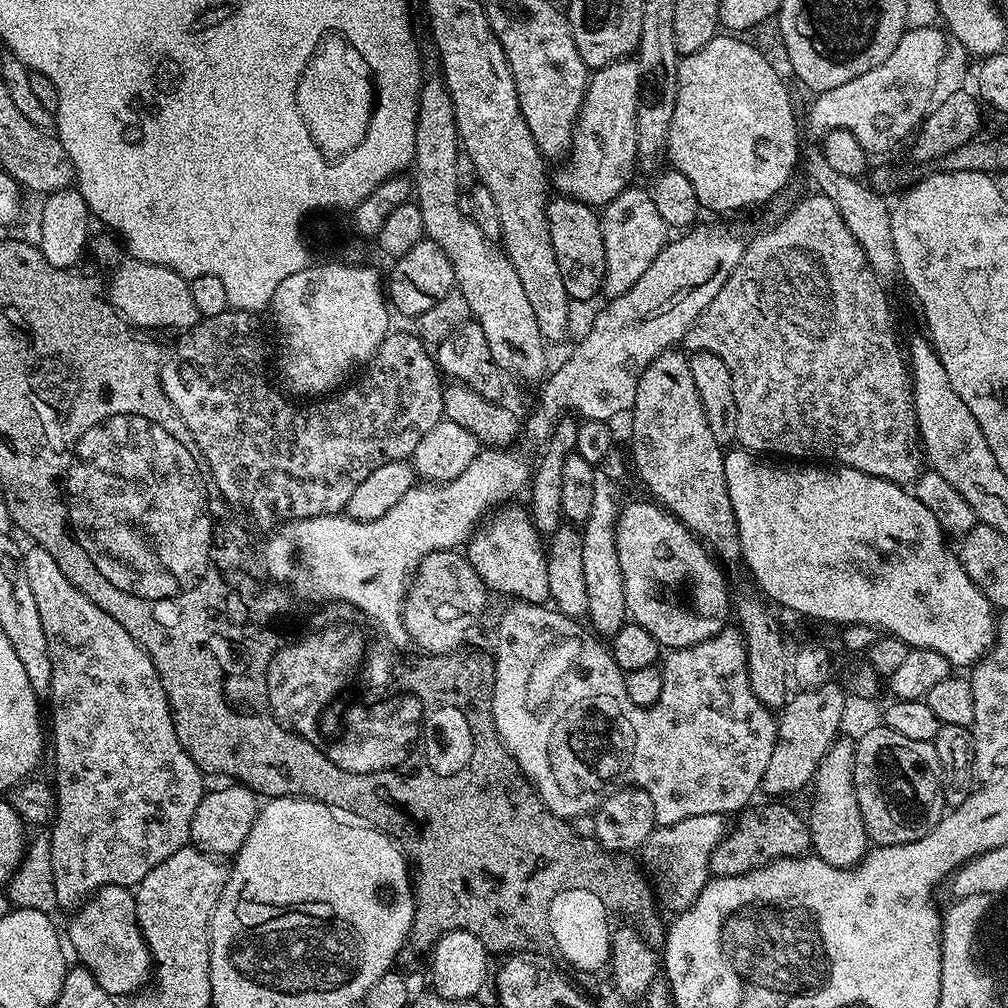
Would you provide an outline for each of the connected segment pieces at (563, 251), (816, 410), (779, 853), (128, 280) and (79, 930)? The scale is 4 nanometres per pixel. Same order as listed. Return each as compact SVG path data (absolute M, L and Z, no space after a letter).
M557 195L548 202L548 225L550 242L554 242L554 258L558 258L558 270L562 270L566 294L573 300L595 301L604 287L604 243L597 209L580 200Z
M811 194L800 200L769 232L747 241L738 266L730 274L726 286L718 290L714 302L698 314L694 326L686 330L682 341L689 353L709 352L718 354L722 362L730 370L734 378L734 402L738 402L738 430L736 440L739 447L749 452L767 454L772 458L787 458L792 462L827 462L832 466L862 470L867 476L877 476L901 486L911 486L920 477L926 460L918 443L916 430L916 411L912 405L912 386L910 373L906 363L902 344L896 341L896 328L892 325L892 312L888 309L888 300L884 297L882 281L874 274L870 262L866 262L866 254L862 246L846 230L846 222L842 222L842 214L838 214L838 206L830 202L830 198L819 194Z
M764 802L749 806L739 813L734 827L718 842L717 848L710 854L709 873L713 877L737 876L753 872L771 860L779 860L782 856L803 856L811 849L812 835L808 829L808 821L799 816L784 802Z
M128 258L125 264L114 268L111 269L110 279L106 284L106 299L129 324L140 330L187 330L200 323L202 317L198 306L194 306L194 298L190 295L190 286L185 277L169 268L135 258Z
M113 884L100 888L75 909L71 916L68 936L66 932L67 943L70 948L72 943L72 948L80 959L77 961L88 968L90 974L94 974L98 986L102 986L106 994L128 998L149 983L154 972L152 955L136 921L136 897L129 889Z

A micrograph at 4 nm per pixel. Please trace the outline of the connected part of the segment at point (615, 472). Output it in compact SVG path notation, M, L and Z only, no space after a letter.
M613 454L604 459L603 464L599 465L596 477L594 478L594 506L590 506L590 518L586 518L586 522L582 526L580 537L582 538L582 575L586 578L586 602L588 603L588 615L586 617L587 623L590 622L591 631L599 634L601 637L610 638L615 632L623 626L623 624L629 619L628 607L626 606L626 586L624 585L624 579L622 578L622 562L618 562L618 546L616 545L616 519L620 516L622 511L621 505L616 505L616 499L620 496L620 484L616 480L620 480L624 476L624 464L626 468L626 460L619 456L619 454Z

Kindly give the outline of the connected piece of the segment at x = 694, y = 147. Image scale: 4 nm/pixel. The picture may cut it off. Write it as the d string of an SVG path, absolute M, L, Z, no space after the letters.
M717 34L702 50L681 55L678 66L678 82L676 83L678 98L674 102L674 122L670 122L670 134L668 135L668 147L666 149L667 159L671 167L677 168L694 186L694 194L698 194L698 202L701 209L712 212L736 212L739 208L748 208L751 204L764 204L771 196L776 196L788 184L792 171L797 171L798 161L802 156L802 143L796 137L796 114L792 110L792 102L788 94L788 88L784 85L782 77L776 73L776 68L755 48L747 44L744 38L736 34Z

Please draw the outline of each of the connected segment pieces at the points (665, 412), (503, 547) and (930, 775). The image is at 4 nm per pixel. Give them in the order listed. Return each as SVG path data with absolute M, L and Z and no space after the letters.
M669 350L664 352L658 358L654 358L654 362L650 362L650 366L646 366L646 374L642 374L642 378L638 382L638 394L634 398L634 406L630 413L630 419L632 419L632 460L630 456L630 464L631 467L632 464L636 467L636 472L640 475L641 482L648 487L649 493L647 492L647 495L651 497L655 503L659 504L660 507L668 509L668 511L671 512L697 540L707 545L725 565L727 565L726 563L739 565L742 560L742 542L738 534L734 506L730 502L730 494L726 486L726 474L724 473L725 449L714 438L714 434L710 434L710 426L706 426L706 414L702 410L702 400L698 398L698 388L694 386L694 376L690 374L688 356L685 355L683 351Z
M516 506L501 507L487 517L483 527L473 532L466 545L467 558L489 593L501 592L507 598L525 600L527 604L547 605L550 600L550 574L545 541L532 524L529 513L523 507L512 507Z
M879 726L855 741L854 790L858 794L858 806L862 810L862 822L873 845L905 844L914 842L943 818L946 805L942 794L942 770L938 766L938 750L933 742L914 742L894 730Z

